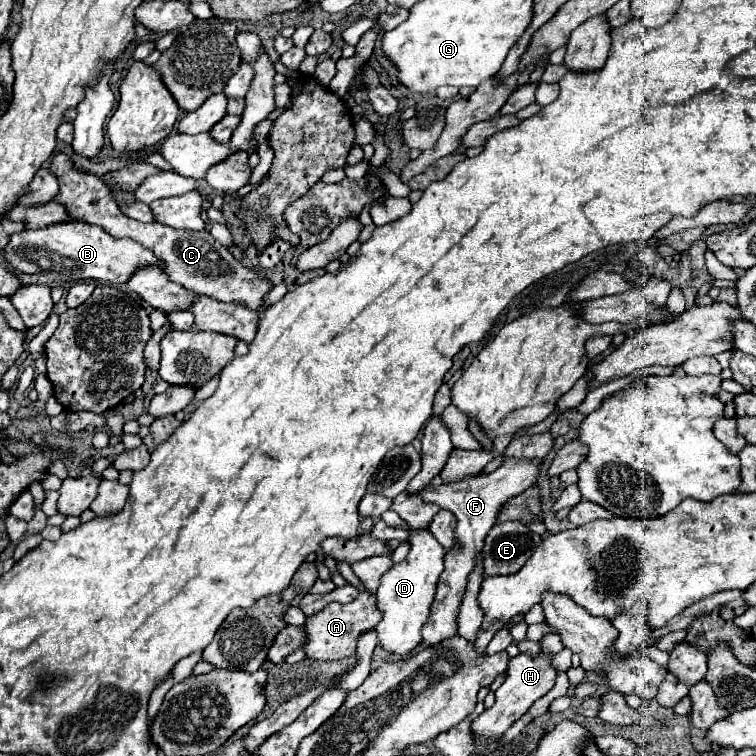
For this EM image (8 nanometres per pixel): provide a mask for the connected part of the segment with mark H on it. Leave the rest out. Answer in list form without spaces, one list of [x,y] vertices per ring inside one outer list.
[[[539,652],[537,656],[531,654],[517,654],[515,658],[511,658],[509,662],[509,670],[505,676],[505,682],[497,688],[495,692],[495,704],[491,708],[487,708],[475,722],[473,722],[473,732],[477,736],[477,746],[483,748],[485,746],[485,738],[489,736],[499,736],[503,734],[507,728],[511,728],[511,724],[515,720],[519,720],[531,706],[535,700],[539,700],[541,696],[545,696],[557,678],[557,668],[553,666],[553,656]]]

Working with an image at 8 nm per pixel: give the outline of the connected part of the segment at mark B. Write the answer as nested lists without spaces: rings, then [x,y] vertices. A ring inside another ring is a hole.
[[[65,222],[39,230],[27,228],[19,234],[13,234],[9,244],[5,246],[5,260],[13,270],[33,274],[33,278],[29,278],[29,284],[47,284],[51,288],[61,286],[65,290],[81,280],[123,284],[141,268],[165,268],[165,264],[139,242],[129,238],[115,238],[103,232],[103,228],[87,222]]]

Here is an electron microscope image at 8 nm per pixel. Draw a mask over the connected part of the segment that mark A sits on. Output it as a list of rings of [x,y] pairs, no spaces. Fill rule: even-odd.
[[[337,562],[337,570],[349,584],[353,584],[359,590],[359,596],[351,604],[331,602],[323,610],[319,610],[315,616],[307,616],[307,620],[303,624],[303,630],[305,630],[303,650],[311,660],[339,660],[339,658],[347,658],[347,656],[355,654],[355,646],[357,646],[359,636],[367,630],[373,630],[375,624],[381,620],[381,614],[375,606],[375,594],[371,596],[363,588],[363,584],[357,580],[351,566],[347,562]]]

